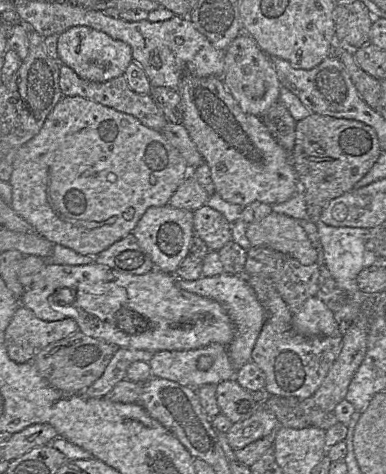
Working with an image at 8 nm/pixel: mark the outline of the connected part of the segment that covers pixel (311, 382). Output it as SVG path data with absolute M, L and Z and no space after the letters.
M245 276L266 312L266 320L255 342L250 360L254 362L265 375L265 393L270 396L295 397L301 401L310 401L339 355L342 343L342 332L337 332L331 336L305 336L299 334L294 330L292 325L293 312L273 284L259 276Z

